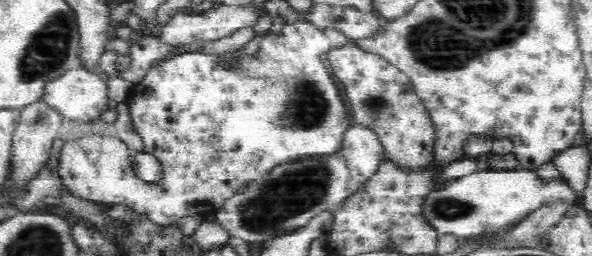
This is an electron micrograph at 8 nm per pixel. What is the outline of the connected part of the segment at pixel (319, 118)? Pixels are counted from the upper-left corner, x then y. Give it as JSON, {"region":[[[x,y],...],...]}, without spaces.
{"region":[[[307,23],[301,25],[290,25],[284,27],[283,36],[269,36],[262,38],[260,50],[255,56],[244,56],[241,62],[235,66],[235,70],[227,70],[219,65],[217,54],[205,55],[201,52],[184,52],[177,54],[171,60],[163,60],[150,68],[147,74],[133,85],[129,93],[127,102],[129,103],[129,115],[136,133],[142,138],[144,153],[154,156],[162,165],[163,173],[161,182],[149,184],[141,182],[135,174],[132,162],[132,153],[115,136],[89,136],[87,138],[64,143],[60,151],[59,170],[61,177],[64,178],[65,185],[69,187],[69,192],[79,198],[89,199],[93,202],[107,203],[110,206],[124,202],[131,206],[135,212],[147,214],[151,220],[158,224],[165,225],[176,223],[181,218],[188,216],[201,215],[203,217],[213,214],[232,194],[239,192],[249,181],[262,177],[277,165],[296,163],[303,160],[319,160],[320,158],[335,157],[344,148],[345,134],[351,128],[351,118],[347,112],[347,104],[341,96],[339,86],[335,84],[335,78],[329,74],[327,66],[323,64],[323,56],[331,49],[339,48],[348,41],[341,33],[336,30],[319,30]]]}

